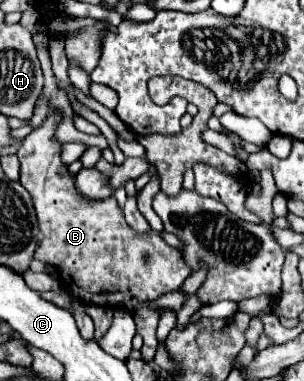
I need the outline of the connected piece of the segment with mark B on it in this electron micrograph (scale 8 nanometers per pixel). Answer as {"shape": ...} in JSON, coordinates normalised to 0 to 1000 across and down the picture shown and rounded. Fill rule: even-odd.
{"shape":[[[194,286],[155,302],[155,312],[69,370],[56,396],[69,428],[63,475],[102,507],[141,612],[115,680],[188,706],[201,743],[247,790],[424,816],[451,848],[451,874],[470,885],[464,927],[490,948],[516,921],[510,864],[536,822],[536,806],[510,806],[503,790],[543,769],[595,769],[595,748],[628,722],[628,701],[582,654],[536,633],[530,612],[503,601],[477,612],[438,606],[411,585],[405,549],[378,522],[299,528],[260,512],[247,465],[227,459],[220,433],[201,423],[207,375],[181,365],[201,318],[207,302]]]}

